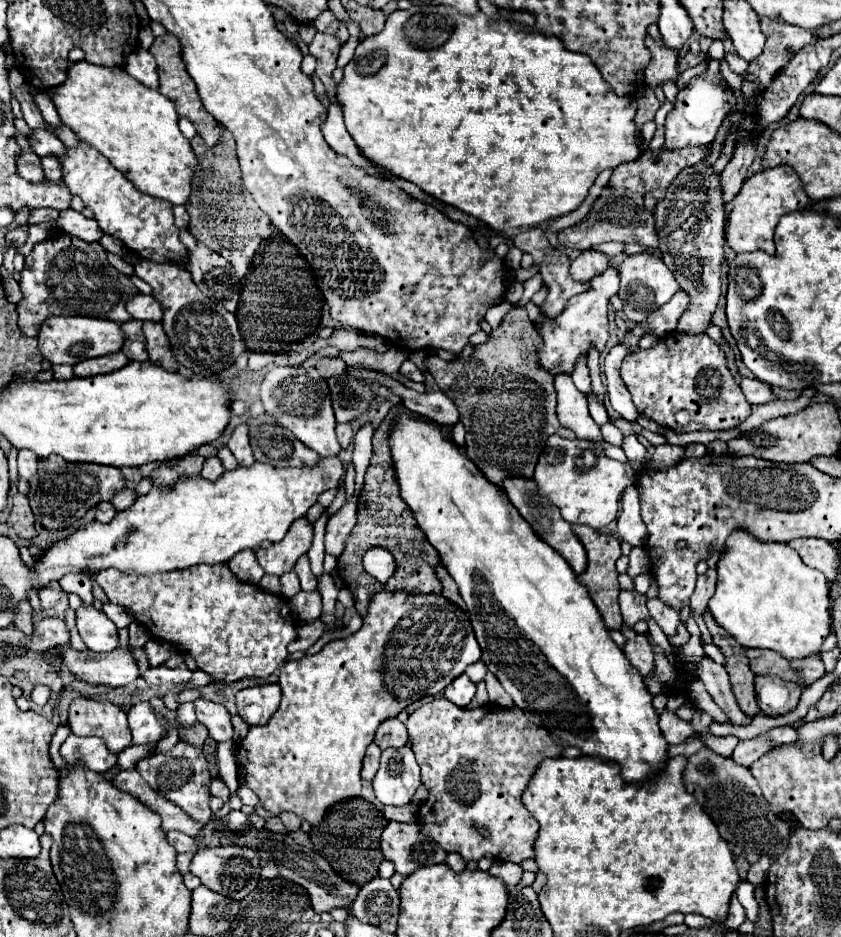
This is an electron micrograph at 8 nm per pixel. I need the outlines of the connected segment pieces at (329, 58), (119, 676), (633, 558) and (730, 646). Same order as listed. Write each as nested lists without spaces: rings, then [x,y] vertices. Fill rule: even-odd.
[[[316,32],[314,40],[310,42],[310,52],[316,56],[318,66],[316,66],[316,76],[324,82],[326,92],[330,96],[332,102],[336,102],[336,82],[332,80],[332,70],[336,68],[336,60],[338,60],[338,52],[342,48],[342,42],[334,36],[334,34],[324,34],[324,32]]]
[[[70,648],[64,662],[78,680],[88,684],[110,684],[118,688],[140,676],[134,652],[128,648],[116,648],[108,654],[96,654],[90,650],[76,652]]]
[[[633,547],[629,554],[627,574],[634,579],[645,571],[649,571],[650,561],[643,547]]]
[[[708,610],[704,612],[704,620],[706,620],[706,626],[708,626],[708,630],[714,638],[714,644],[726,656],[726,670],[730,674],[732,690],[736,694],[736,700],[738,700],[740,708],[746,714],[752,714],[752,716],[758,714],[760,708],[758,708],[756,694],[754,694],[754,674],[748,666],[748,658],[744,656],[744,648],[714,622],[714,618]]]

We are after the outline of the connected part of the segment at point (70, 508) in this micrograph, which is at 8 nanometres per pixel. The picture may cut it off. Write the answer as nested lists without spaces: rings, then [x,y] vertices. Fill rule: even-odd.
[[[48,456],[38,464],[38,476],[30,480],[30,506],[36,518],[42,520],[46,528],[66,528],[74,518],[82,518],[90,508],[102,500],[112,500],[116,492],[126,488],[126,478],[120,468],[100,466],[100,464],[80,464],[66,462],[60,456]]]

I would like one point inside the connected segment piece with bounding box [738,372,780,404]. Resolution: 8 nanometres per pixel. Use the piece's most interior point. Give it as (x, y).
(757, 392)

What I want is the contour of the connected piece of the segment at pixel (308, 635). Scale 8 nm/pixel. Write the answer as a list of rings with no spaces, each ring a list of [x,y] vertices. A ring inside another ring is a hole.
[[[312,620],[312,622],[304,622],[298,626],[298,636],[296,640],[292,640],[288,644],[288,650],[290,652],[296,652],[296,650],[308,650],[324,632],[326,632],[326,624],[320,622],[320,620]]]

